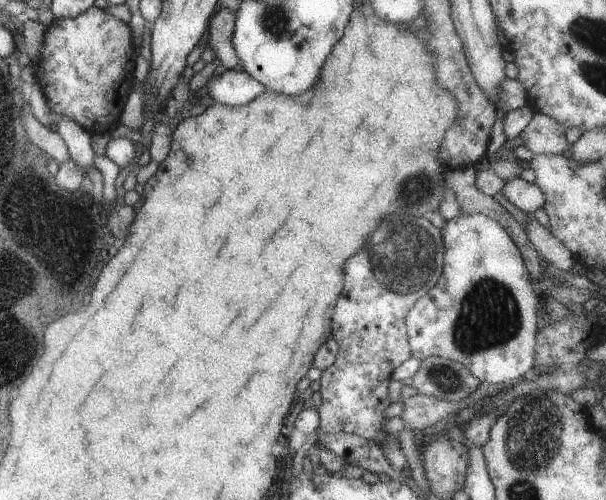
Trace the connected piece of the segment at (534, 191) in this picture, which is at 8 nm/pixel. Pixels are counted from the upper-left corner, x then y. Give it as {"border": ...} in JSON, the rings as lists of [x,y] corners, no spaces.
{"border":[[[521,178],[505,181],[501,192],[514,206],[531,215],[542,209],[546,202],[543,190],[536,183],[529,183]]]}

